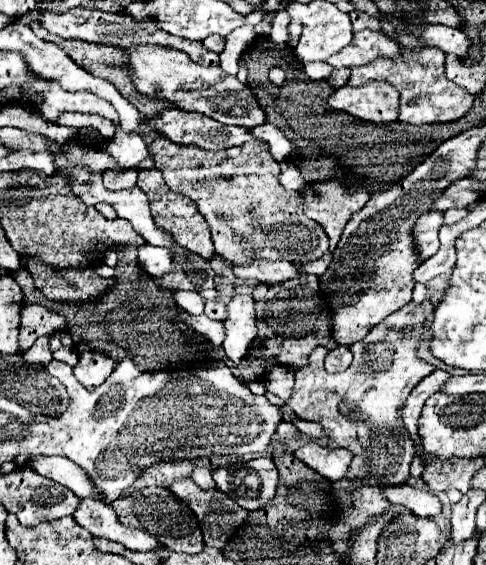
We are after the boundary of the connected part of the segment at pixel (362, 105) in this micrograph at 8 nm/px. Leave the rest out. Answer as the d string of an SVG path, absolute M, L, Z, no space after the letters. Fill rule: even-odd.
M369 80L361 86L343 86L331 94L331 108L367 122L395 122L399 94L393 84Z

